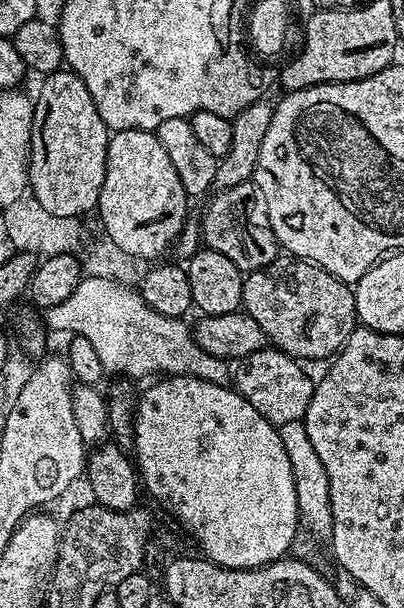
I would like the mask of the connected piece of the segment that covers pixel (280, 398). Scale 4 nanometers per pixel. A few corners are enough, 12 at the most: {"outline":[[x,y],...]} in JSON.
{"outline":[[276,346],[232,365],[236,392],[275,426],[304,421],[314,377]]}

